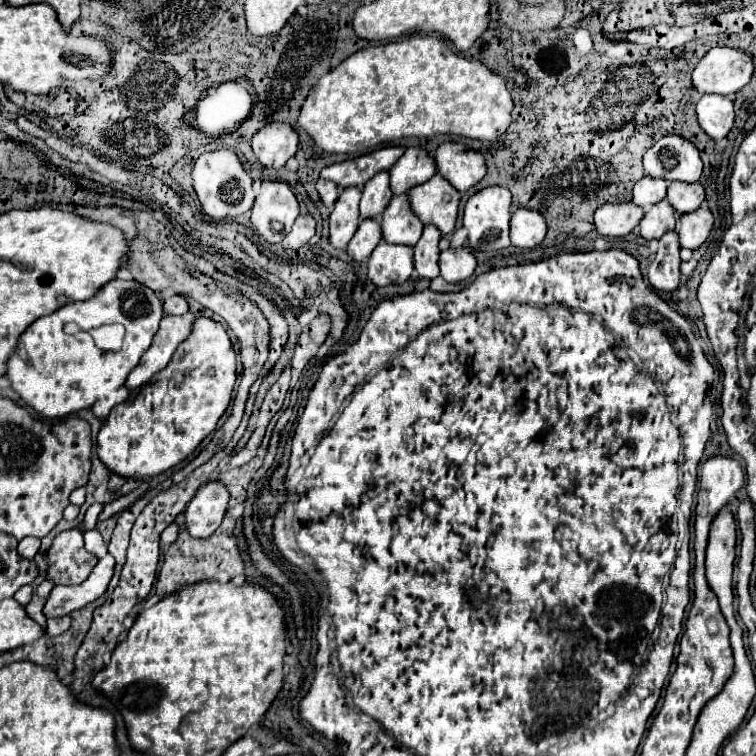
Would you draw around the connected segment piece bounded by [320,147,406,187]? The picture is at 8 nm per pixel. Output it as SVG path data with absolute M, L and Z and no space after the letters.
M384 147L354 159L346 159L342 163L332 163L322 169L320 177L334 181L340 187L364 187L376 173L388 171L396 159L402 157L406 147Z

